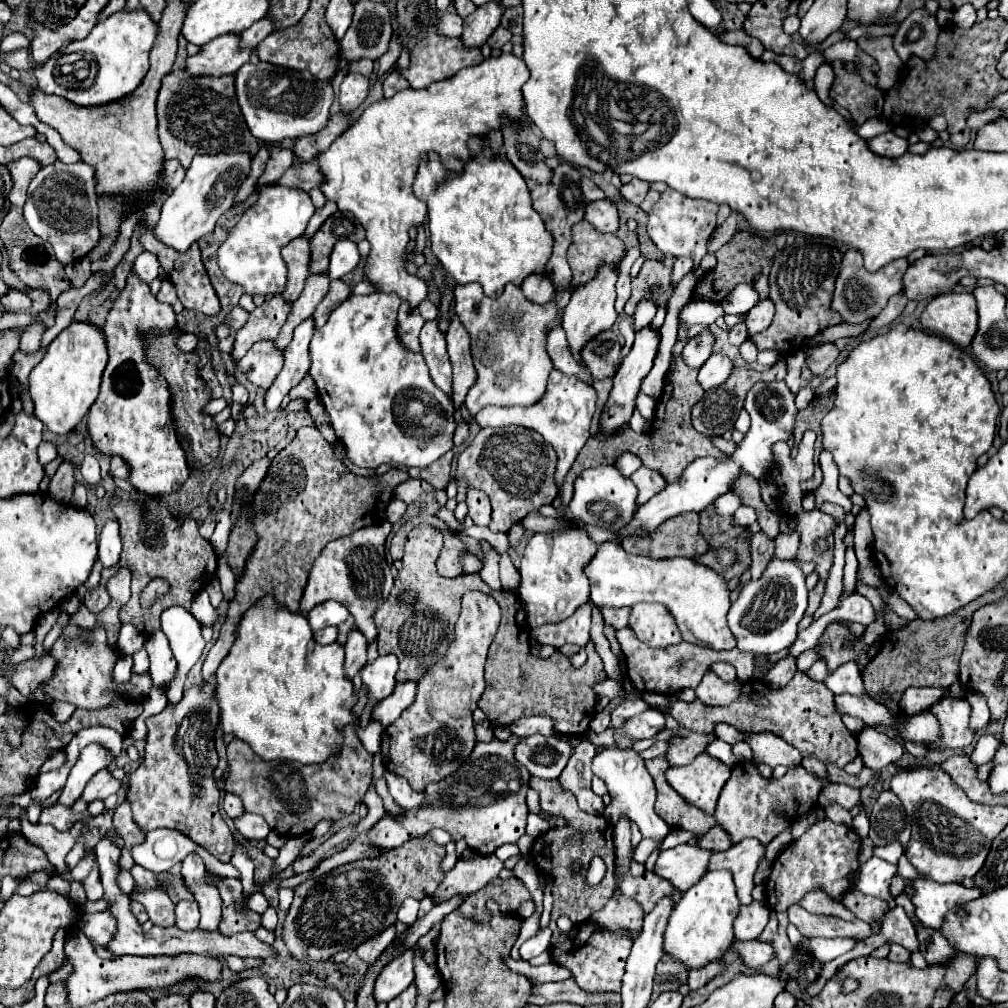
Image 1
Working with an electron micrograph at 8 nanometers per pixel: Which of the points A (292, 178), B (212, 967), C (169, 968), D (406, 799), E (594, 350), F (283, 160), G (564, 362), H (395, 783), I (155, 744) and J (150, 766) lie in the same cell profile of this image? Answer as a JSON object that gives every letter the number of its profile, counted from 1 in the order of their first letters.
{"A":1,"B":2,"C":2,"D":3,"E":4,"F":5,"G":6,"H":3,"I":7,"J":7}

